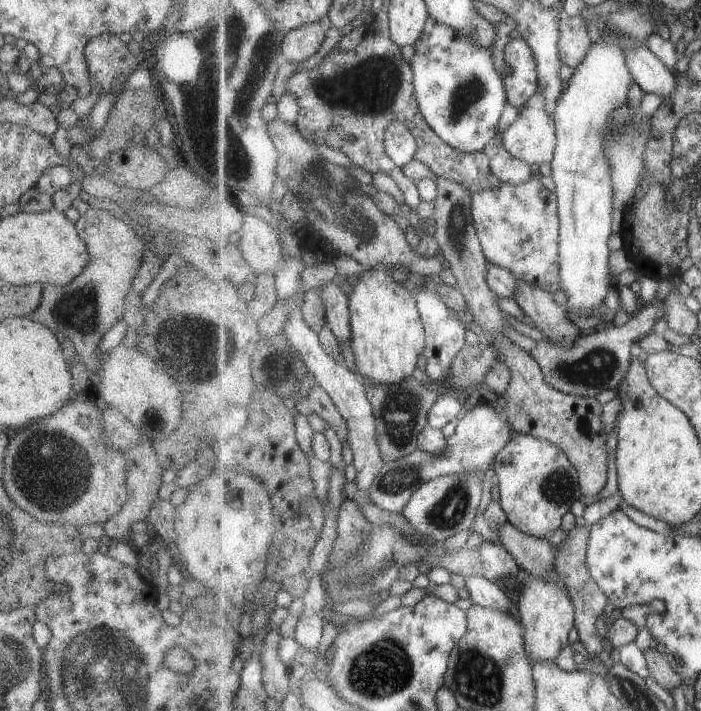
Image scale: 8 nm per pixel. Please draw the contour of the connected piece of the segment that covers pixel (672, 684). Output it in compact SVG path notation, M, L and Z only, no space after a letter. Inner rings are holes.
M649 648L644 652L654 681L669 693L682 686L684 675L675 669L674 660L665 652Z

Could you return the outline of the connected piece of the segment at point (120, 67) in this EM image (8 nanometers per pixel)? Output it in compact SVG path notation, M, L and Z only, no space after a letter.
M100 34L91 38L83 48L89 79L99 84L99 91L113 90L120 94L119 88L127 79L127 74L137 66L137 58L119 39L119 35Z

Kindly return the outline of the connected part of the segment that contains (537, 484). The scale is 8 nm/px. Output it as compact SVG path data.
M531 434L512 438L497 454L494 466L500 490L499 503L507 520L531 536L543 538L556 531L573 502L583 494L580 474L569 456L559 446Z

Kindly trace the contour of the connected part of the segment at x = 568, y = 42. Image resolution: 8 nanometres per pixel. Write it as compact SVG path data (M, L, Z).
M564 18L560 21L560 58L563 64L577 68L587 58L594 43L583 18Z

